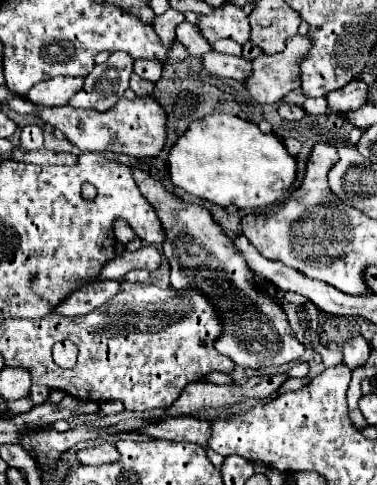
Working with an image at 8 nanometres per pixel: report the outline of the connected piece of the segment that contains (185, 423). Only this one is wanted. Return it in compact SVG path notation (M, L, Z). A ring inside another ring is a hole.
M180 416L180 418L168 418L160 424L152 424L150 428L142 430L142 434L152 436L152 438L160 438L160 440L168 440L168 442L198 442L204 446L208 458L212 460L212 464L218 468L222 464L222 456L216 454L210 446L210 422L204 418L194 418L194 416Z

